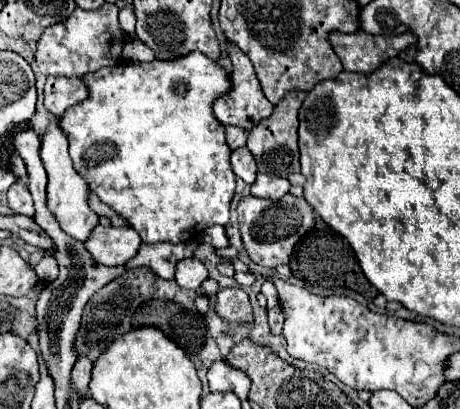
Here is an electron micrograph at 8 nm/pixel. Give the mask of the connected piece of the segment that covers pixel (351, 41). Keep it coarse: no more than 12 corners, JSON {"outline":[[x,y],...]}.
{"outline":[[331,32],[343,70],[369,74],[417,36]]}

